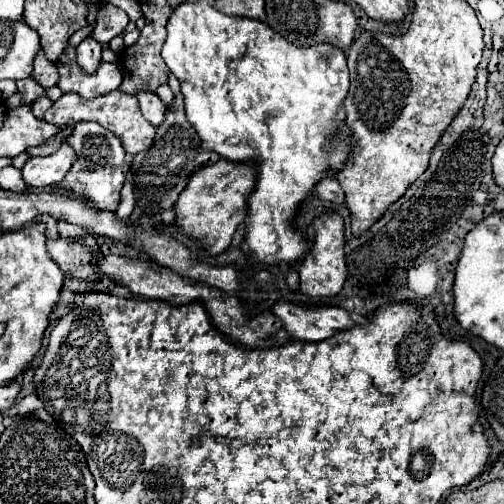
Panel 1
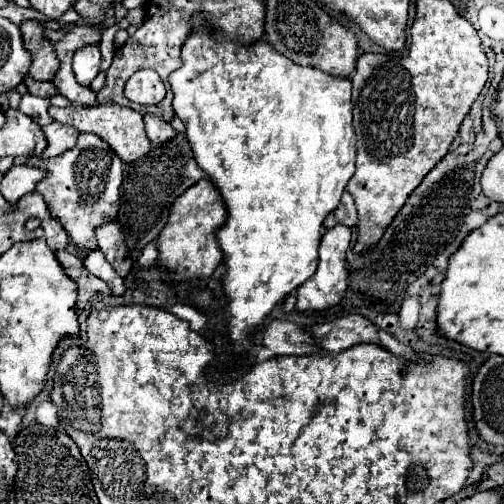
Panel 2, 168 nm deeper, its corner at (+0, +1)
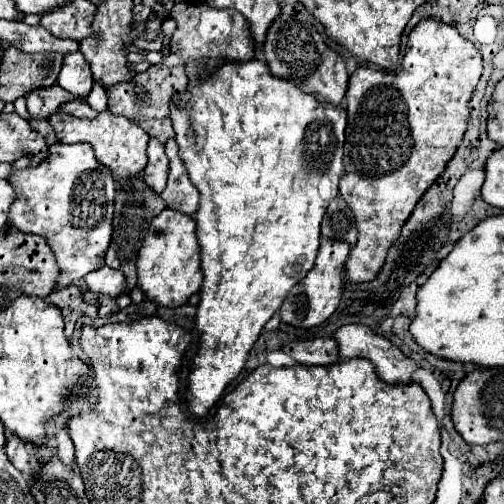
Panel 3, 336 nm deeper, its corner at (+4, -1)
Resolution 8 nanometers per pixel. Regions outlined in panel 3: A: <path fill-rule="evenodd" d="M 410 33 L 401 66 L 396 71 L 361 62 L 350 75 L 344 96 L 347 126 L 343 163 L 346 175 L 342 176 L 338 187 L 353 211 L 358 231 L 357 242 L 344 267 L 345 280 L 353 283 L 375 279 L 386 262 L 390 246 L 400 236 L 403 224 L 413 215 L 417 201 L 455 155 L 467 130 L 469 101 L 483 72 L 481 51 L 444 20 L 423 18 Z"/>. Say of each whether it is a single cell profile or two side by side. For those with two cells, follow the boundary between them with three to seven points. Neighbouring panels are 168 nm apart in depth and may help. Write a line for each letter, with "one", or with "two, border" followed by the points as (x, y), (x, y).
A: one

